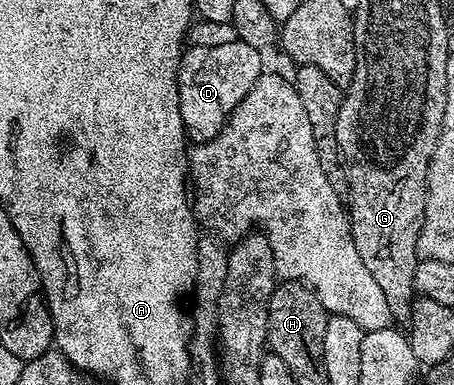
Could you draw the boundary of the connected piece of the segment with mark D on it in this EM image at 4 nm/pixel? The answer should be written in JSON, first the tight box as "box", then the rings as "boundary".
{"box":[178,41,265,143],"boundary":[[[236,41],[217,47],[189,45],[181,53],[178,84],[178,104],[182,112],[184,132],[193,143],[209,142],[224,130],[228,115],[242,104],[246,92],[254,88],[258,76],[265,73],[262,52],[245,42]]]}

